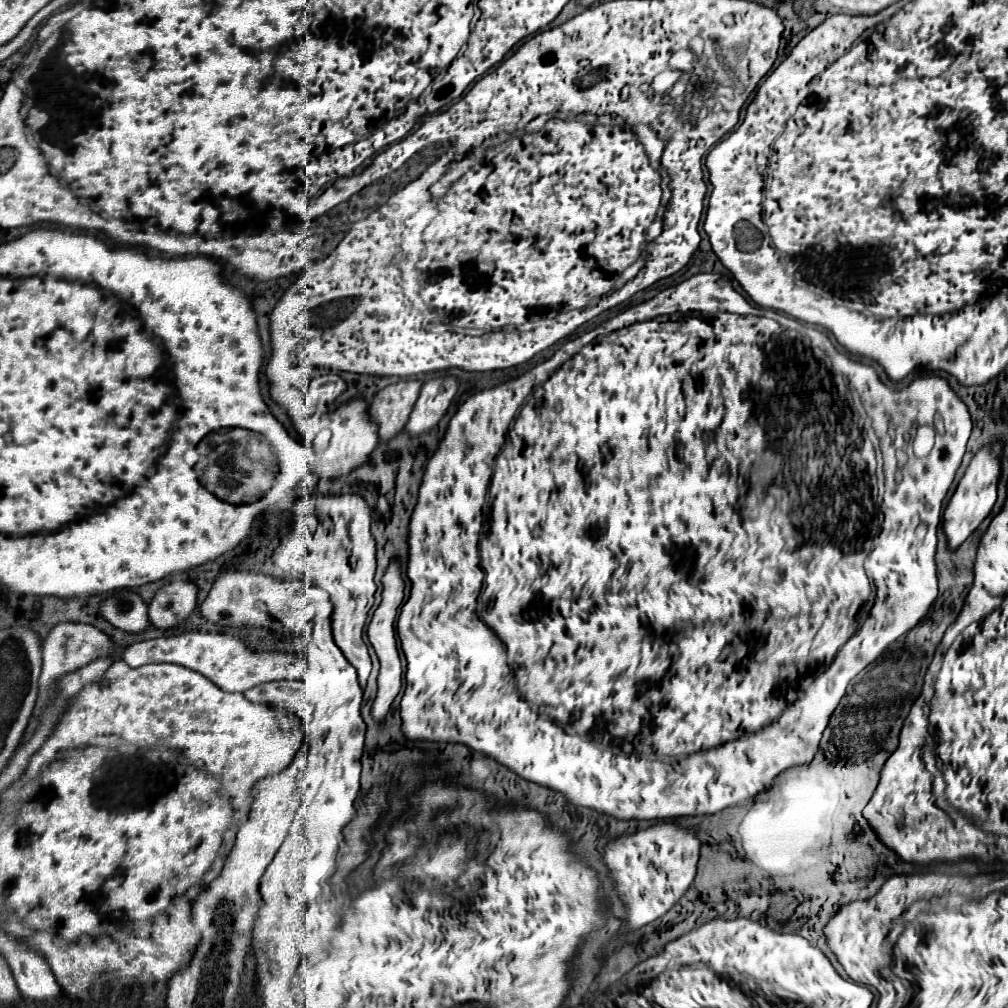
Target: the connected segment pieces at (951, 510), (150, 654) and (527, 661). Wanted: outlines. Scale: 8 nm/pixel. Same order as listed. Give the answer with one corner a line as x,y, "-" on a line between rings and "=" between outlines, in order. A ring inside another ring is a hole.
986,446
980,450
980,454
974,456
970,462
964,478
960,480
946,512
944,512
944,534
948,538
948,548
960,548
966,538
982,524
982,520
990,514
994,502
996,502
996,486
1000,476
1000,446
=
182,632
168,638
154,638
128,646
122,652
122,660
136,668
148,662
172,662
188,666
194,672
204,674
224,692
246,692
248,688
272,682
272,652
254,652
234,636
228,634
206,634
206,632
=
696,274
680,282
678,286
662,290
652,300
632,306
630,310
618,314
616,318
604,322
602,326
569,339
552,358
544,360
524,376
510,380
508,384
500,384
492,390
476,392
458,408
458,412
448,424
448,430
438,450
426,462
422,484
418,490
418,502
408,524
406,576
412,582
412,592
410,600
402,606
398,618
398,638
404,646
408,662
406,692
400,706
402,732
406,738
470,744
470,748
488,754
500,764
506,764
506,768
510,768
524,780
538,782
542,786
558,790
566,794
570,802
590,806
618,820
672,820
682,816
716,814
724,808
744,804
746,800
758,796
764,790
770,790
780,772
784,772
790,766
806,764
814,758
822,732
828,726
830,714
844,698
852,678
858,676
866,666
876,662
876,658
896,638
914,628
924,618
924,614
928,612
930,604
938,594
934,564
938,542
936,530
942,520
942,502
948,494
948,488
954,482
956,470
966,452
966,442
972,432
972,420
966,404
952,392
944,378
936,376
918,378
902,390
890,390
890,382
894,380
890,380
886,370
876,360
850,354
844,346
838,344
834,334
824,330
822,326
808,324
802,320
796,320
798,326
790,326
790,322
796,324
794,320
796,318
780,310
764,310
762,306
752,306
746,298
742,298
742,294
738,294
732,288
730,278
722,274
-
808,328
828,336
832,344
832,358
812,340
-
890,422
894,426
894,438
902,438
900,436
904,428
900,426
902,422
906,422
906,428
912,428
912,424
916,424
918,428
921,425
942,422
944,432
938,432
936,444
924,460
912,460
912,452
908,452
906,446
900,446
898,448
902,450
898,452
900,458
886,462
884,466
886,482
882,492
884,516
878,516
880,506
878,506
874,447
876,450
880,447
893,448
892,434
889,434
-
866,572
874,580
876,602
866,622
858,628
856,614
870,598
870,580
-
476,598
478,602
482,602
480,618
490,628
476,614
-
508,664
516,668
516,684

